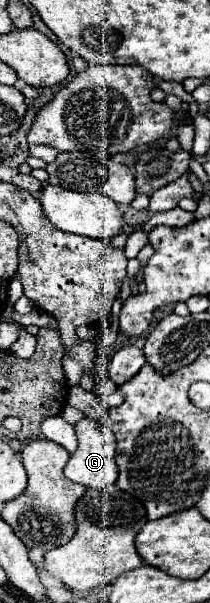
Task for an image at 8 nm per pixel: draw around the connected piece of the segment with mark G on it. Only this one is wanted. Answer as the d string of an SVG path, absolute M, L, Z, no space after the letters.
M83 418L75 424L75 432L79 438L79 448L71 454L67 466L65 466L65 476L71 482L91 486L97 490L105 490L115 486L117 482L117 464L115 464L115 434L99 424L97 420Z

